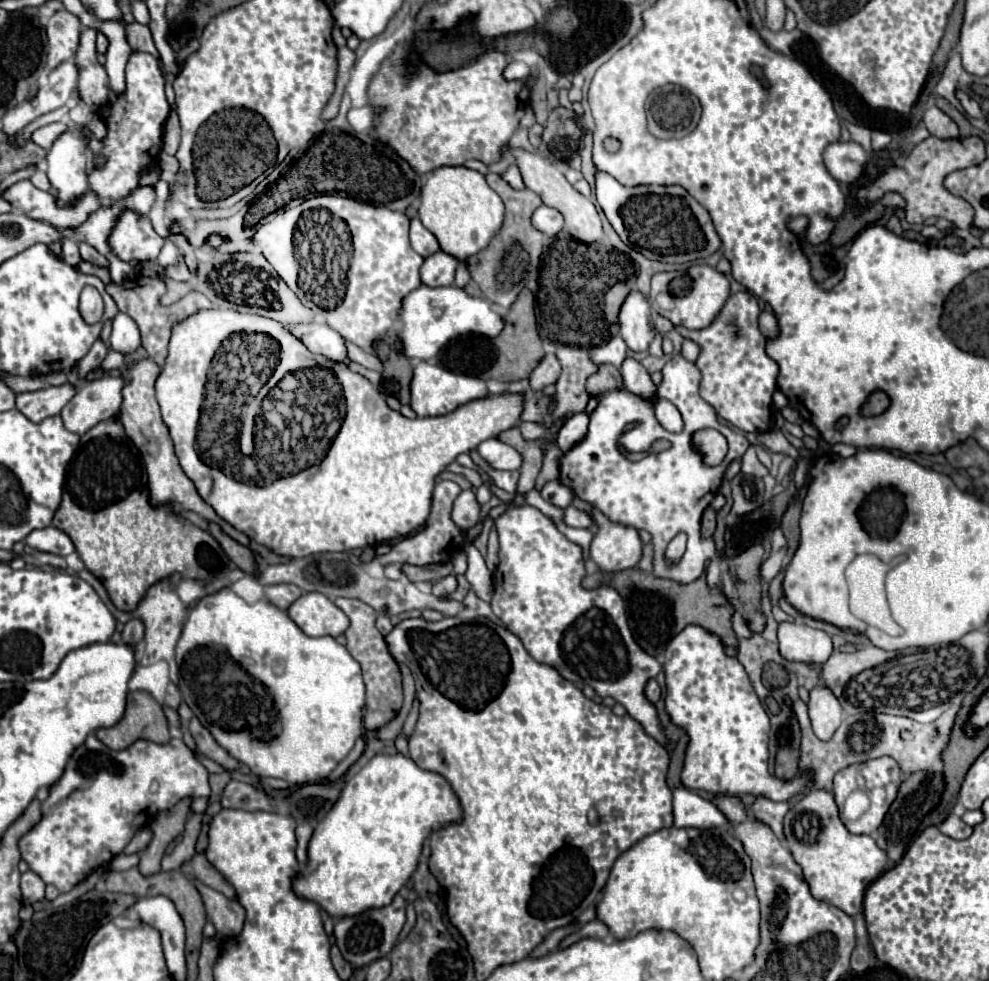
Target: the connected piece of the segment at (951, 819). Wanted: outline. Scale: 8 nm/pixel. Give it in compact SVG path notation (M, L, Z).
M949 815L941 825L939 825L939 831L943 833L943 835L947 835L947 837L953 837L953 839L967 839L971 833L973 833L973 829L969 827L969 825L965 825L959 817L955 817L955 815Z

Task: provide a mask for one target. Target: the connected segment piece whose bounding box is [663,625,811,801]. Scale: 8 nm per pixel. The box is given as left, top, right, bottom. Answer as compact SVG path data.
M687 625L665 649L665 711L671 721L689 735L681 783L689 789L705 789L711 793L753 793L771 801L787 801L795 793L811 787L811 777L797 773L793 781L781 781L768 773L769 715L765 713L745 667L725 655L725 645L717 633L709 633L701 625Z

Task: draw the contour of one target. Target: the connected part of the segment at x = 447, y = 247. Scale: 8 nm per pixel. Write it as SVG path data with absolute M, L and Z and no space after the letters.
M441 167L425 181L419 207L421 223L435 235L441 251L457 257L457 261L467 261L471 255L479 253L497 235L503 225L503 201L487 185L485 177L477 171L465 167Z

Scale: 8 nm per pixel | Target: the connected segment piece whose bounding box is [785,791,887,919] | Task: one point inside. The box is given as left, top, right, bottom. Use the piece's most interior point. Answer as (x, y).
(839, 866)

